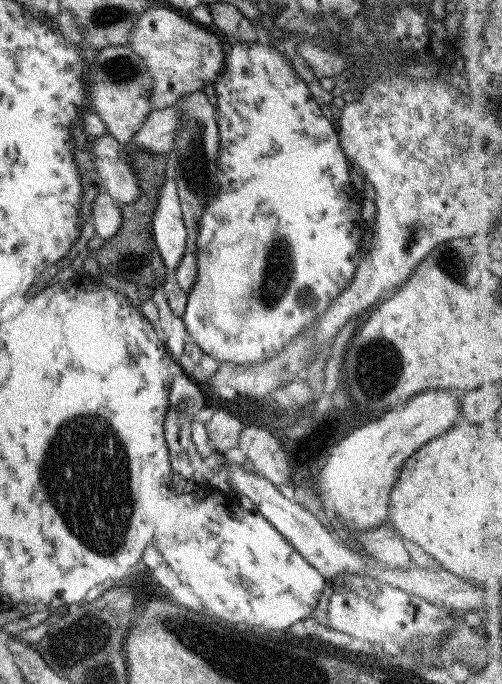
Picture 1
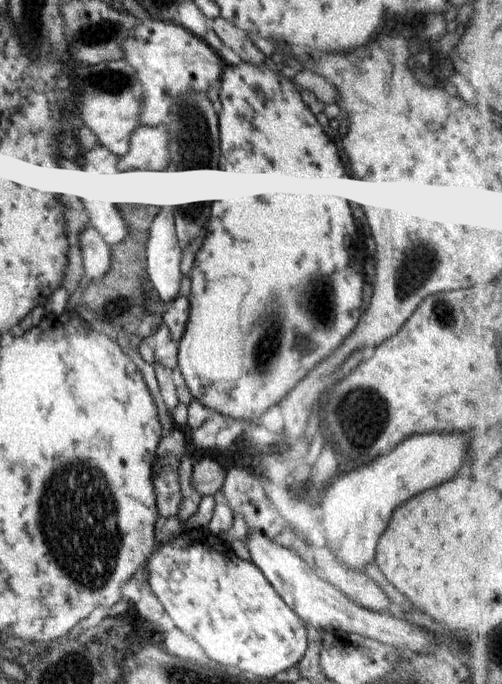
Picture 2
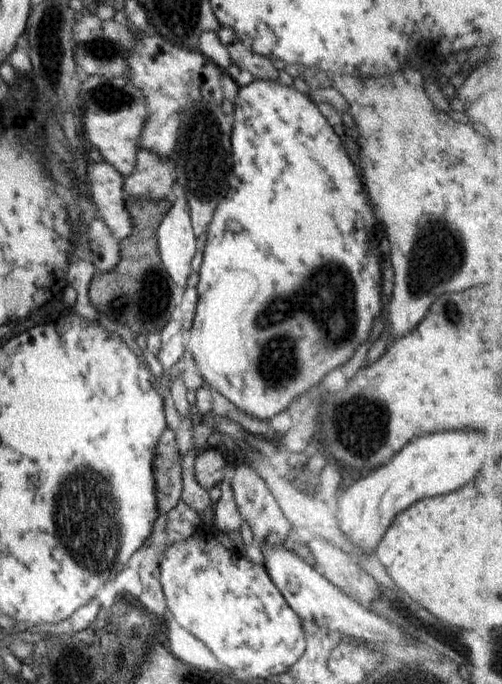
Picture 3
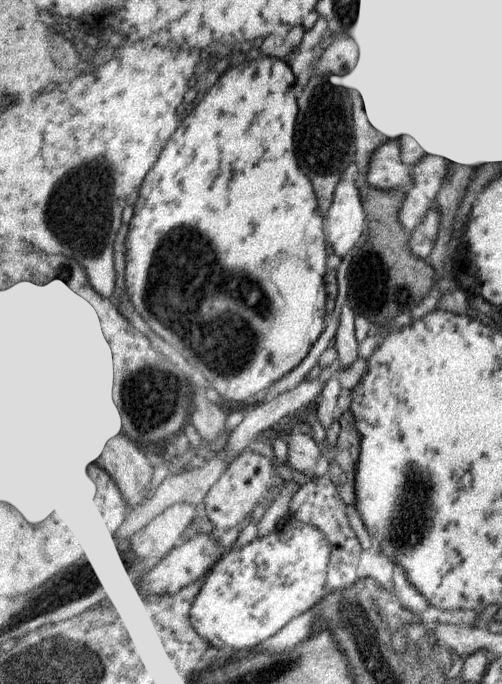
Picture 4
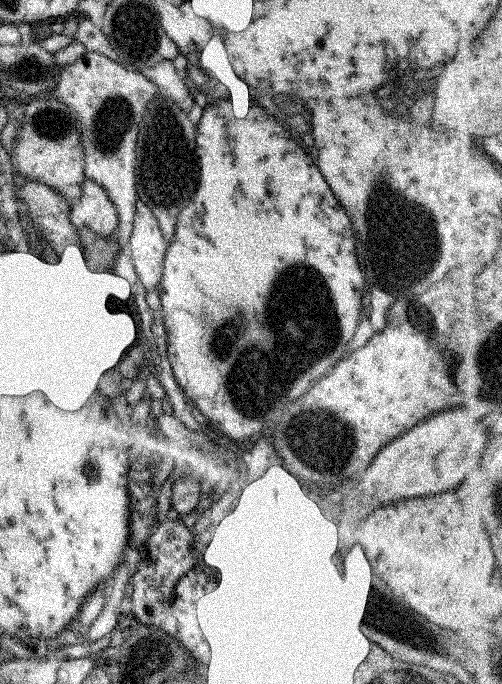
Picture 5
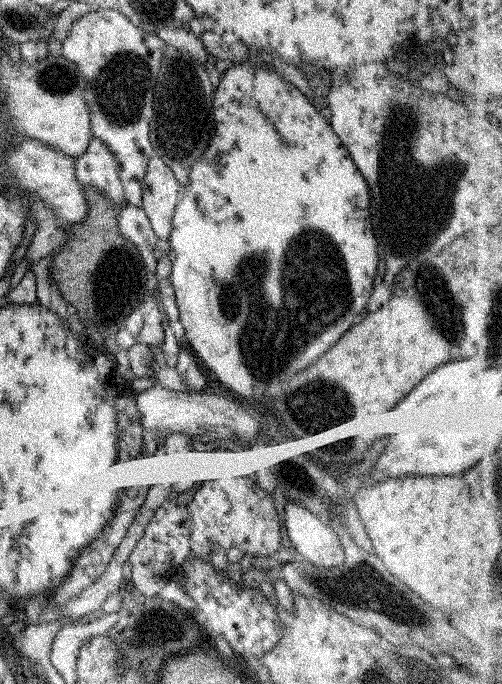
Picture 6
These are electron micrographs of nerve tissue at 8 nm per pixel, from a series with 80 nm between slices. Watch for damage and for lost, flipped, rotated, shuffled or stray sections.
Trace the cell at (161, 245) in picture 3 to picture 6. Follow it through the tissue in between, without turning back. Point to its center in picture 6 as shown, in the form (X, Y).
(161, 188)

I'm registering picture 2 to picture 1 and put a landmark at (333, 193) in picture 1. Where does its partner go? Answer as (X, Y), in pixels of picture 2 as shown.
(334, 238)

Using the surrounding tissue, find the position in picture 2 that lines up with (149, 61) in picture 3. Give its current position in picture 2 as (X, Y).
(130, 40)

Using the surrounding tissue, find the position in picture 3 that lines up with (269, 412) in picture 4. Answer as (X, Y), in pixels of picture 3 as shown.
(232, 431)

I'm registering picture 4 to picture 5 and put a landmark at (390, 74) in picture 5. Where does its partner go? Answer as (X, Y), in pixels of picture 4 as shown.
(108, 28)

